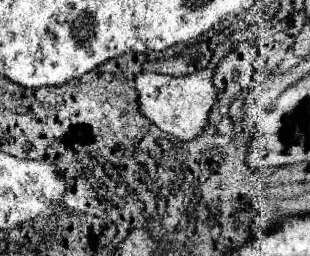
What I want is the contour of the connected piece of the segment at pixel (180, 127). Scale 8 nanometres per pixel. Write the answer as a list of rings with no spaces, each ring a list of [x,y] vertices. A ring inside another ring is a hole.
[[[234,34],[224,38],[224,48],[222,48],[222,42],[216,46],[210,64],[190,76],[168,76],[168,74],[154,74],[154,72],[136,74],[134,84],[136,84],[136,92],[138,92],[140,114],[144,114],[160,130],[164,130],[180,140],[196,138],[204,130],[204,126],[208,122],[208,112],[210,112],[212,104],[216,102],[216,86],[212,86],[214,68],[218,66],[220,58],[224,58],[224,54],[228,50],[232,50],[234,42],[236,42]]]

